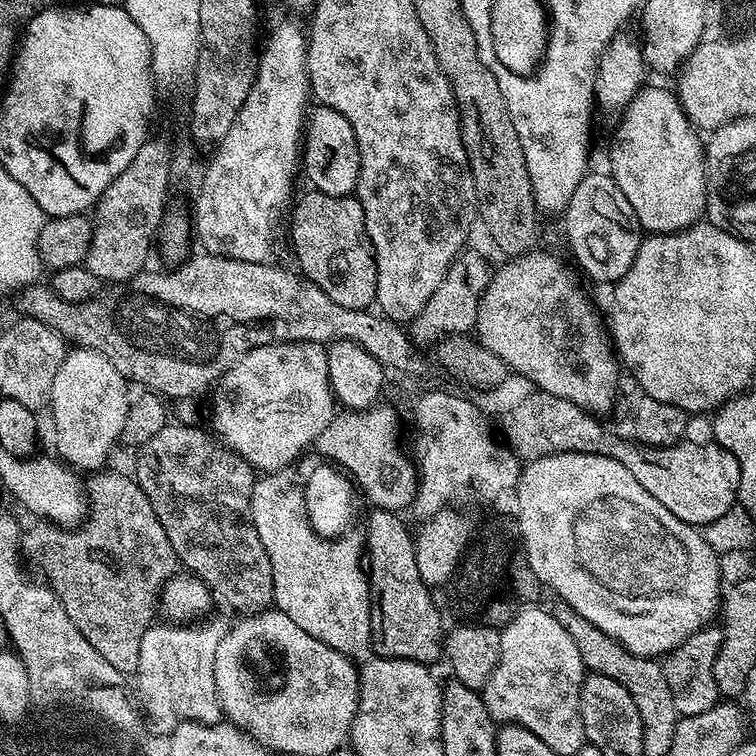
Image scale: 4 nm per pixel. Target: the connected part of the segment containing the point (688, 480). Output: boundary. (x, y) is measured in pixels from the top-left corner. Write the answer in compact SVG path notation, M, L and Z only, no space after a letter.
M532 390L525 400L518 401L505 414L500 428L504 431L503 439L509 450L524 462L559 452L602 454L614 458L614 462L622 462L622 466L634 474L638 486L642 486L646 494L658 498L658 502L662 502L662 506L666 506L674 518L682 518L682 522L693 526L706 526L714 522L714 518L722 518L722 514L726 514L726 510L737 503L740 494L740 467L734 454L719 444L681 442L665 448L650 446L641 444L635 438L623 440L618 433L611 432L604 422L592 413L574 406L574 402Z

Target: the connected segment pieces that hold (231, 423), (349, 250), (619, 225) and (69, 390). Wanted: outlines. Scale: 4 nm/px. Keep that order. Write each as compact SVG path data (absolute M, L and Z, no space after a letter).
M289 340L286 344L258 346L247 352L220 377L212 394L211 431L260 474L278 472L281 468L289 467L295 461L292 459L303 448L311 449L315 445L322 430L330 426L334 415L328 353L322 344Z
M308 190L292 212L292 252L296 255L295 267L304 279L318 286L318 290L338 302L338 306L364 310L375 301L376 255L368 237L362 206L355 195L335 196Z
M592 170L584 175L582 182L578 182L578 190L574 190L574 198L570 198L564 209L562 219L568 248L581 273L584 271L590 279L612 286L621 280L626 270L630 270L634 254L638 254L642 229L634 214L634 206L626 202L626 194L618 190L616 181L607 171Z
M87 350L69 351L58 374L54 374L50 413L56 423L56 444L68 448L67 463L81 473L92 474L107 465L104 463L112 447L118 444L126 415L124 387L124 376L114 370L112 363L102 354Z

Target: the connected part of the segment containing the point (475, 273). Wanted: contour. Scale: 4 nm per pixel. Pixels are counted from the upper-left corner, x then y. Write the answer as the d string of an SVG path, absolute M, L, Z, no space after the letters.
M461 251L460 255L453 260L438 290L430 294L430 302L426 302L426 306L422 306L419 314L412 319L410 335L417 349L431 349L446 336L468 334L475 329L480 299L486 286L492 281L494 268L493 265L488 265L478 253L468 251Z

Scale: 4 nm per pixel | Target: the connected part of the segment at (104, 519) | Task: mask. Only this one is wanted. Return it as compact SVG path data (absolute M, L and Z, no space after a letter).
M100 470L87 477L86 491L90 501L90 511L83 524L70 529L59 527L51 522L36 522L36 525L29 532L27 529L23 533L22 552L30 564L30 559L32 559L33 565L31 564L31 567L43 577L48 587L56 591L56 596L62 602L62 606L66 606L66 614L70 614L70 622L74 622L74 626L78 626L82 638L86 638L86 642L90 642L90 645L94 646L95 650L98 650L98 653L102 654L110 662L110 665L114 666L115 670L132 674L135 673L138 666L138 649L142 647L142 634L146 634L146 630L152 627L157 619L160 593L163 592L164 585L177 575L178 561L174 554L174 546L170 546L170 538L166 538L166 530L162 530L162 522L158 522L158 514L154 514L154 506L150 506L150 498L146 498L146 494L135 479L131 475L123 476L120 472L104 471L108 470Z

